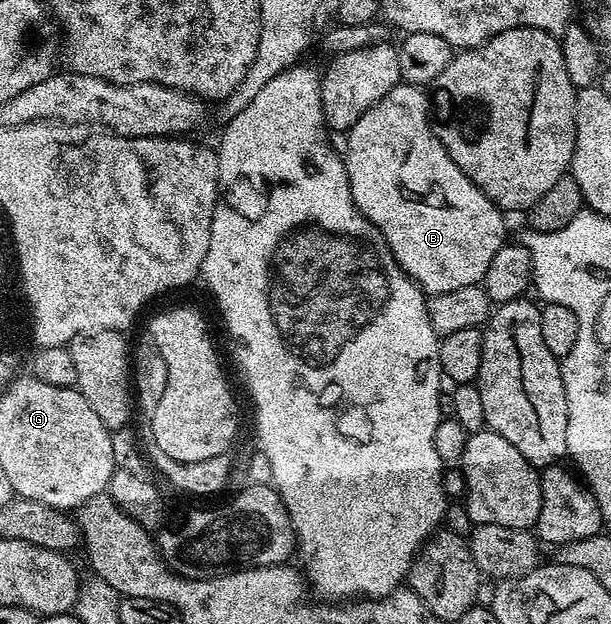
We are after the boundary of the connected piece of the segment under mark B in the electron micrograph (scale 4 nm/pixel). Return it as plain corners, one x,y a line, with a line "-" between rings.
399,83
391,91
387,91
387,95
383,99
379,99
379,103
375,103
375,107
371,107
359,117
357,122
348,129
347,137
349,137
349,142
346,143
345,149
343,148
343,160
349,186
351,187
351,199
358,211
385,237
385,242
389,244
389,249
393,252
393,258
400,263
401,270
410,279
416,281
417,286
429,295
459,291
459,287
484,282
487,267
491,267
491,259
495,259
495,255
507,241
505,221
501,218
504,216
496,203
479,187
475,187
471,183
471,179
467,179
467,175
463,175
463,171
459,171
459,167
451,159
451,155
447,155
443,143
437,137
434,122
431,120
430,94
422,86

